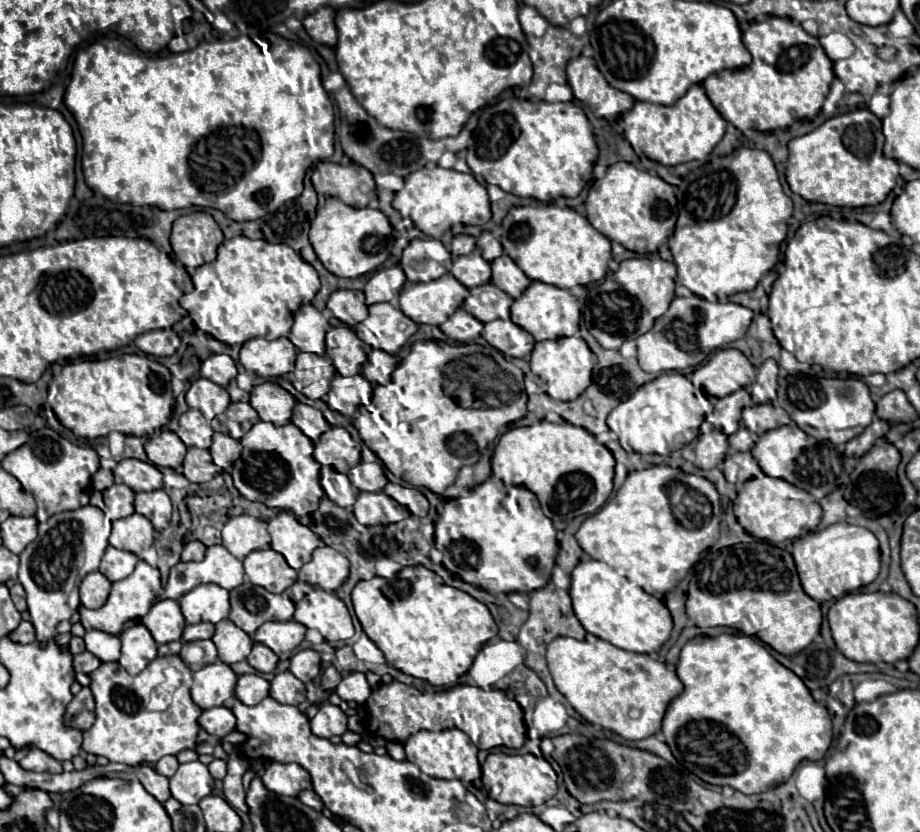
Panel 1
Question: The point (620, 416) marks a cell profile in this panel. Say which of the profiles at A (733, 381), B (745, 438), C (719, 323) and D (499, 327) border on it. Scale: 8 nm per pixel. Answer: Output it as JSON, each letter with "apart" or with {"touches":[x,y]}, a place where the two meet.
{"A":{"touches":[699,389]},"B":"apart","C":{"touches":[668,371]},"D":"apart"}

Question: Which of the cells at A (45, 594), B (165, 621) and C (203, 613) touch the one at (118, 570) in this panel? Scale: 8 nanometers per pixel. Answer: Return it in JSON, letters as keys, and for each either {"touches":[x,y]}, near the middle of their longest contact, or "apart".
{"A":{"touches":[102,557]},"B":"apart","C":"apart"}

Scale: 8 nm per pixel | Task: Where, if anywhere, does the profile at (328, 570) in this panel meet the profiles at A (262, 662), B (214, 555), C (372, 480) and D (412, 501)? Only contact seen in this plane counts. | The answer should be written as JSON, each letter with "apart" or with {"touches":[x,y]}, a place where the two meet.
{"A":"apart","B":"apart","C":"apart","D":"apart"}

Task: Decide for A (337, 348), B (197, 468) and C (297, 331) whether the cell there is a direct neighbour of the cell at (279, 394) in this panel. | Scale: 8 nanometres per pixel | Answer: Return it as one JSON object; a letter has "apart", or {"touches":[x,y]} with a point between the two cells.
{"A":"apart","B":"apart","C":"apart"}

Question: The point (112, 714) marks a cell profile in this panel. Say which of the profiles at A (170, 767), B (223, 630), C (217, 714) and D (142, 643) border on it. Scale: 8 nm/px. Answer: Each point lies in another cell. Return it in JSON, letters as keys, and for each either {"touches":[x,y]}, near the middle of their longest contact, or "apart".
{"A":{"touches":[164,756]},"B":"apart","C":{"touches":[198,719]},"D":{"touches":[140,671]}}

